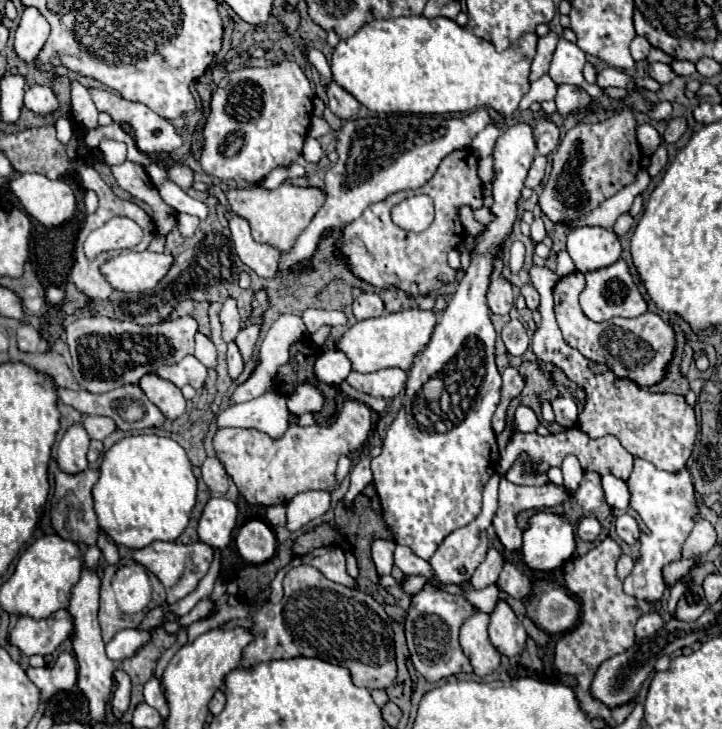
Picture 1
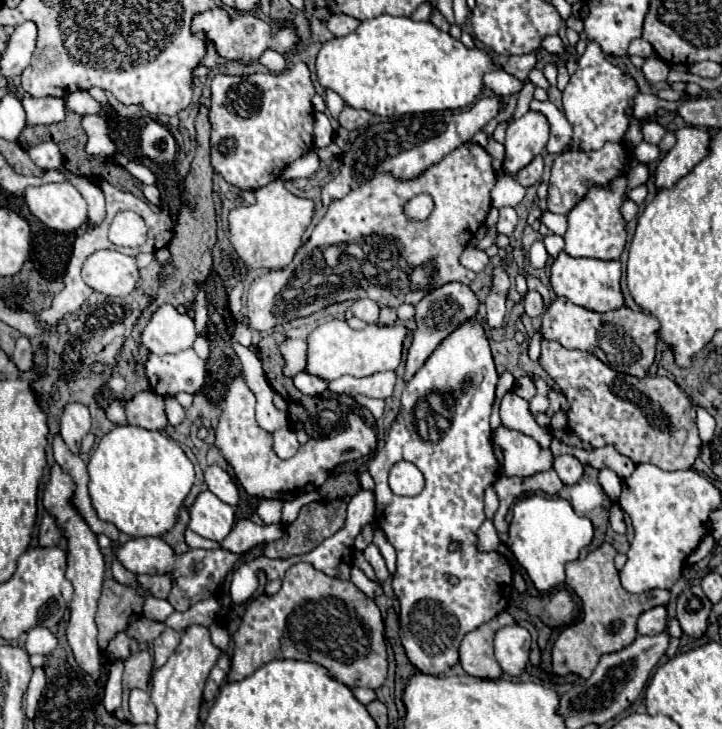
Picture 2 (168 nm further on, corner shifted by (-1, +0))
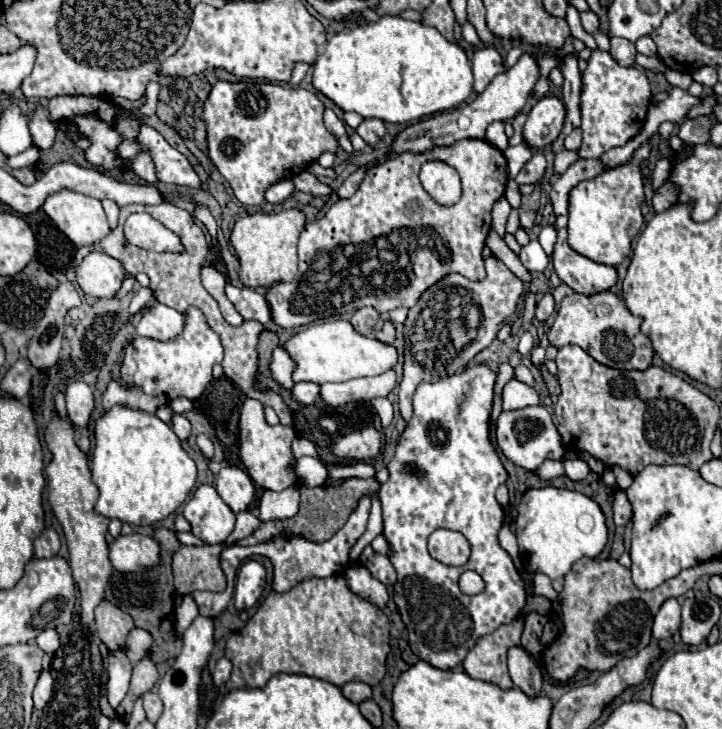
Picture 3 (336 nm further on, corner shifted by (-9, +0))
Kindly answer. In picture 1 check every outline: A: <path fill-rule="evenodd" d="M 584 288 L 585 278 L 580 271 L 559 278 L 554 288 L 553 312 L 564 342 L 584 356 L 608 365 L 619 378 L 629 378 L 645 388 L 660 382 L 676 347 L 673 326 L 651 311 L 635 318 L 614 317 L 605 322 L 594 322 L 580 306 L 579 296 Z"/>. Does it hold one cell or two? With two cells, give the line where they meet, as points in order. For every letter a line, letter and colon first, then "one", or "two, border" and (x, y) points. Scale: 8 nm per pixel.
A: one

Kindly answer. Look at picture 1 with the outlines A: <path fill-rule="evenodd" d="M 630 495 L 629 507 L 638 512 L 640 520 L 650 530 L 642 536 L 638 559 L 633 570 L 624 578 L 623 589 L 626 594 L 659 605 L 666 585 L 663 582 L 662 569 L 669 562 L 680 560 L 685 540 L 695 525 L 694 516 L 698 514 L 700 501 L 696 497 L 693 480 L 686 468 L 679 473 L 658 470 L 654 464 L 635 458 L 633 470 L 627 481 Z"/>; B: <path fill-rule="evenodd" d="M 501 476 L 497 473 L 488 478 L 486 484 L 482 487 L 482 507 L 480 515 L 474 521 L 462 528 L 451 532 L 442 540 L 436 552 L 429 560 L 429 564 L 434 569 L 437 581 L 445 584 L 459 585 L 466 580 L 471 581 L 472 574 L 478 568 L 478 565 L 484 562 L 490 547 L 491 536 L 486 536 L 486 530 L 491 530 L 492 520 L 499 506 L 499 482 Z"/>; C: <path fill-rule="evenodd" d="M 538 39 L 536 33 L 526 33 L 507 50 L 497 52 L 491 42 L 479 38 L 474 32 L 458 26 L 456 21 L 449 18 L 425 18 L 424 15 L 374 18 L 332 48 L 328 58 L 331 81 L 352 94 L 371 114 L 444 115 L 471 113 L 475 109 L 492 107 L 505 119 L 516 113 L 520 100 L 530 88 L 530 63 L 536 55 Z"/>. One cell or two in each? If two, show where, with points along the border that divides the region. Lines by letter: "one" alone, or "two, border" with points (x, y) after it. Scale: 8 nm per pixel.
A: one
B: one
C: one

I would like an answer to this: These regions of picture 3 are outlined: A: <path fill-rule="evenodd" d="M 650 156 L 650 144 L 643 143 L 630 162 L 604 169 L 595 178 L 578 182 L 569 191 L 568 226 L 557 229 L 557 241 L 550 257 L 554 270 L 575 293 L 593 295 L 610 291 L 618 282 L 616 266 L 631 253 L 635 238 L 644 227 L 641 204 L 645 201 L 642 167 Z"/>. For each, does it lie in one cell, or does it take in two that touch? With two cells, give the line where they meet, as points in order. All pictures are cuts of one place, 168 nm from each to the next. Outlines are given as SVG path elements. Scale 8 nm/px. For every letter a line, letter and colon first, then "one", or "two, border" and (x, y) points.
A: two, border (566, 226), (568, 231), (567, 242), (572, 249), (584, 257), (614, 267)

